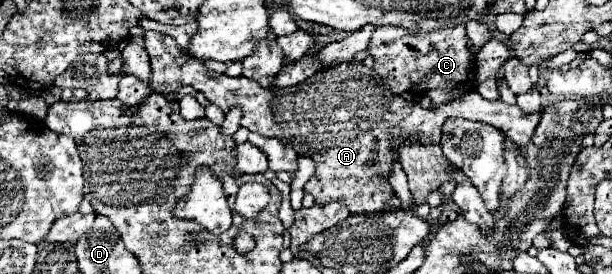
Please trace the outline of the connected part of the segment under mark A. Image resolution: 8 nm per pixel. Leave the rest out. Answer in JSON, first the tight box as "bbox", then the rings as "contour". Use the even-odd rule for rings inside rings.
{"bbox":[144,32,540,214],"contour":[[[146,32],[144,40],[152,64],[152,92],[172,94],[182,86],[194,86],[208,102],[214,102],[224,112],[228,112],[230,106],[240,106],[244,112],[244,128],[290,144],[298,156],[310,156],[316,162],[316,176],[304,186],[304,192],[310,192],[316,204],[340,202],[350,208],[352,214],[384,214],[388,202],[396,198],[388,178],[392,164],[398,160],[402,140],[410,138],[418,144],[440,145],[442,124],[450,116],[494,124],[498,130],[506,132],[518,148],[526,148],[540,122],[540,112],[526,116],[518,106],[488,102],[476,90],[438,110],[422,108],[412,100],[408,102],[392,94],[386,86],[378,86],[378,78],[372,78],[368,84],[368,68],[362,62],[334,64],[294,88],[262,88],[244,76],[230,78],[206,70],[196,58],[182,54],[174,38],[166,34]],[[372,158],[376,160],[374,166],[370,164]]]}

